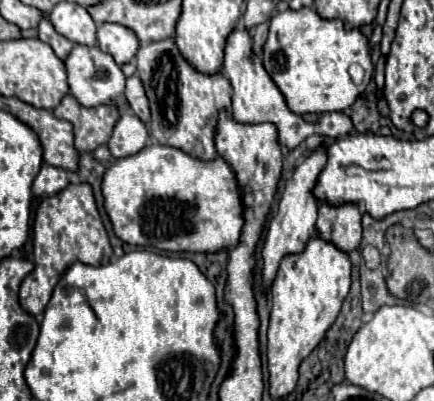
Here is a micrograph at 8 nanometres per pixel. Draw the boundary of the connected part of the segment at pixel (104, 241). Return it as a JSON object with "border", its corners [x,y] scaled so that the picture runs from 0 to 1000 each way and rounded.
{"border":[[[157,459],[143,479],[115,494],[106,489],[83,524],[74,584],[78,584],[83,663],[46,708],[46,758],[74,788],[101,778],[129,703],[171,653],[230,663],[230,658],[249,658],[258,643],[258,613],[244,569],[235,559],[235,544],[221,524],[207,459]]]}

